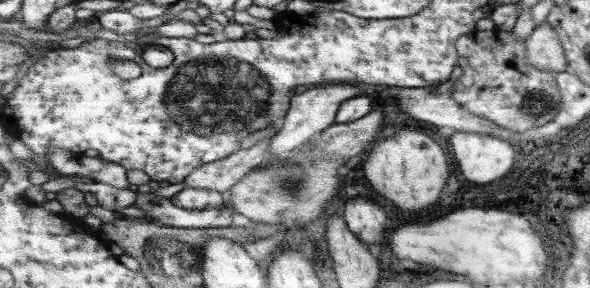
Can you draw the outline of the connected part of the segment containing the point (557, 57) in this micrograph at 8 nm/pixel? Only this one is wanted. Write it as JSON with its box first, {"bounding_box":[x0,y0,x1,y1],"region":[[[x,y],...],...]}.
{"bounding_box":[527,22,569,73],"region":[[[543,22],[527,40],[530,49],[529,59],[539,69],[561,73],[569,70],[569,58],[562,37],[550,26]]]}

